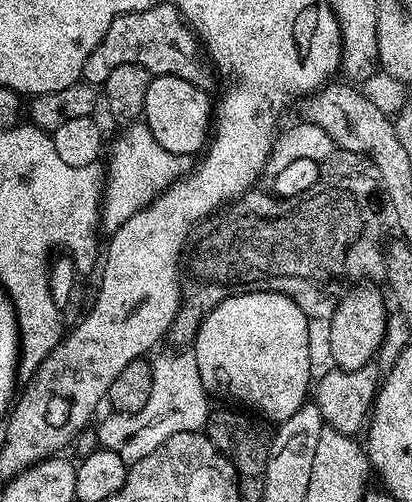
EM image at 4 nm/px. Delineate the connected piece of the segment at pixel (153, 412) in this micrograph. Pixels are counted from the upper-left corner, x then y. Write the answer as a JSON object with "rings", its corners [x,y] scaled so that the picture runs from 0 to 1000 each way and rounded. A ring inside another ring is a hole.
{"rings":[[[468,695],[432,699],[439,701],[369,717],[367,793],[357,797],[357,807],[347,807],[347,815],[337,815],[337,823],[325,827],[265,823],[255,827],[265,843],[243,837],[255,851],[243,843],[233,845],[231,875],[238,884],[255,875],[255,859],[265,859],[265,875],[255,875],[245,884],[252,890],[265,882],[262,898],[284,890],[279,898],[284,902],[294,898],[294,890],[303,890],[303,882],[323,890],[323,906],[299,908],[306,926],[335,922],[347,910],[357,910],[357,904],[386,894],[386,886],[400,884],[405,873],[422,869],[425,863],[488,859],[498,849],[512,805],[505,799],[507,783],[498,777],[485,751],[476,703]]]}

